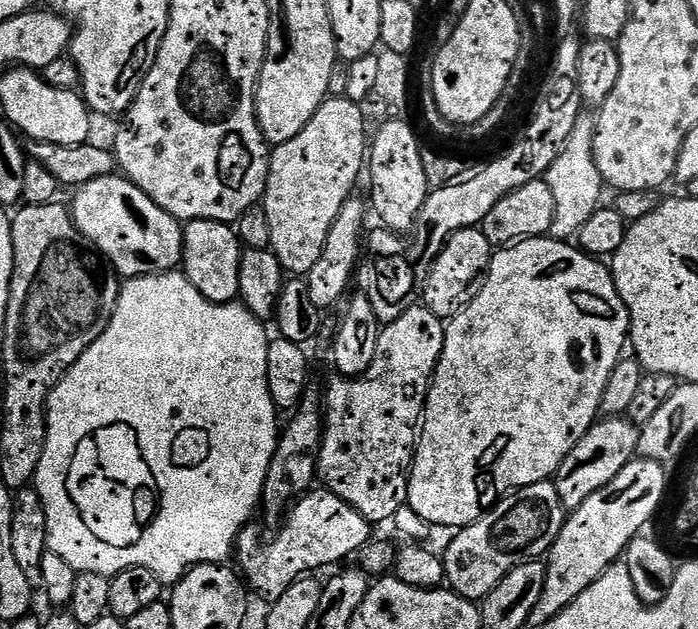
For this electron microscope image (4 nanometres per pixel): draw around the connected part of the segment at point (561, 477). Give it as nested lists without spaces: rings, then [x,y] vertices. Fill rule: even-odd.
[[[604,418],[593,424],[588,435],[581,438],[574,450],[570,450],[570,454],[554,477],[564,508],[573,510],[582,506],[586,498],[590,498],[595,491],[601,490],[608,482],[613,481],[637,455],[639,437],[639,427],[627,418]]]

